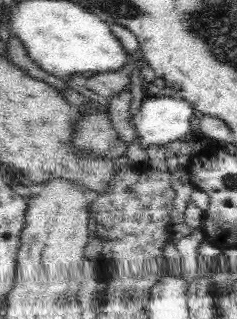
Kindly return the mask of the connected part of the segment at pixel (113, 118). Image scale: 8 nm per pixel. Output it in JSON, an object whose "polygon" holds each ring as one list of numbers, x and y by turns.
{"polygon":[[130,82,116,96,110,98,110,124,118,132,120,139,131,143,136,137,136,127,129,112,131,105]]}

